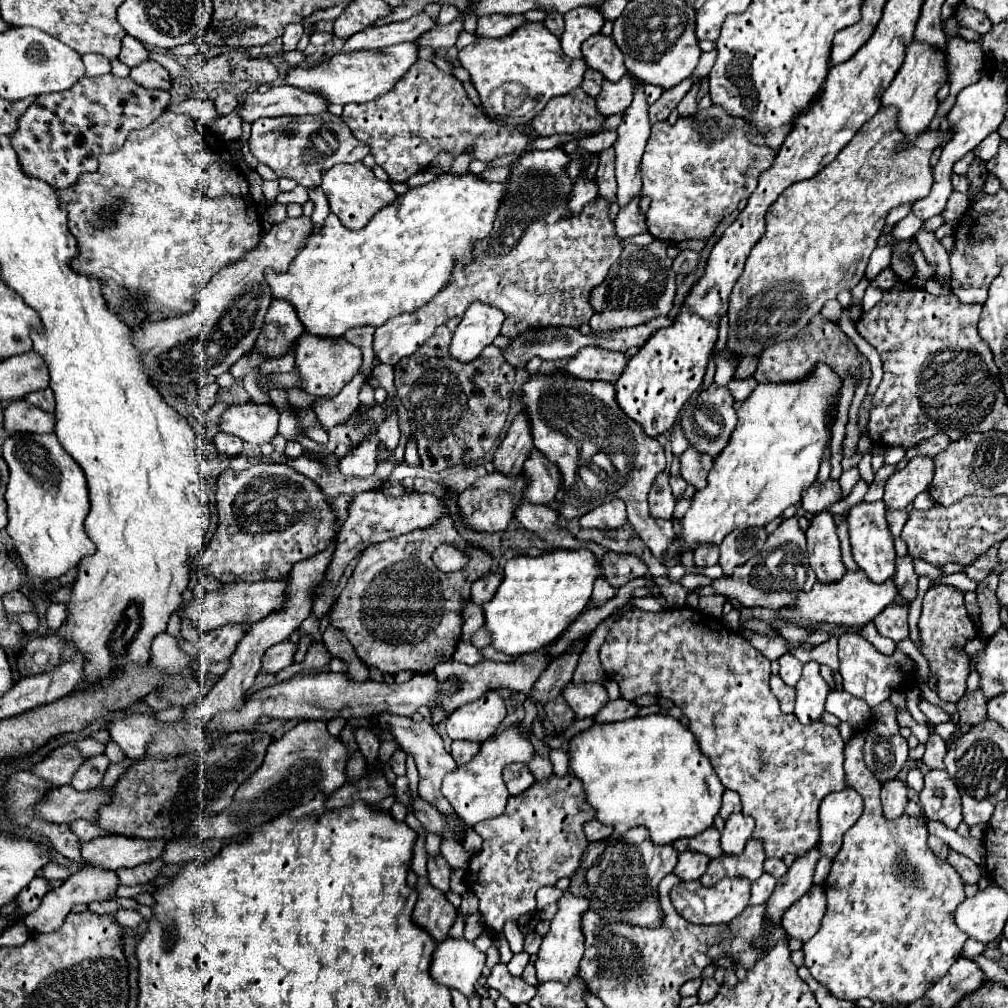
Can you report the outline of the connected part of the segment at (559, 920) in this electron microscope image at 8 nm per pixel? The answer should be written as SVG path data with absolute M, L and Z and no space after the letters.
M568 891L564 893L564 897L560 897L558 913L550 923L550 931L542 939L538 957L534 961L540 983L558 981L558 983L568 985L574 977L578 977L578 963L580 963L582 953L584 953L584 935L580 929L580 919L582 919L582 913L586 909L588 907L586 907L586 901L582 901L582 897L570 897Z

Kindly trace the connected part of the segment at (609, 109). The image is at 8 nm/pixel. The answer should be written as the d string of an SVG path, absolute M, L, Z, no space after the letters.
M626 73L618 83L604 81L602 93L596 97L598 99L598 111L606 113L606 115L626 111L634 99L636 89L640 89L640 87L644 87L644 81L640 81L632 73Z

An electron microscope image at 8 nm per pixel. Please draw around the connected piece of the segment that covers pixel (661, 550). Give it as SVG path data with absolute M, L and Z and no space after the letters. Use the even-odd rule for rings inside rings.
M544 361L538 377L522 385L522 393L532 423L534 447L560 467L566 491L570 493L564 495L560 515L578 519L582 513L618 497L628 507L628 523L636 529L654 557L666 567L680 565L682 555L666 557L676 541L672 521L654 521L648 511L650 485L666 469L664 449L656 439L644 433L642 425L634 419L630 421L620 409L614 385L608 381L574 379L560 369L560 363L554 365L554 361ZM588 441L598 449L594 455L588 455Z

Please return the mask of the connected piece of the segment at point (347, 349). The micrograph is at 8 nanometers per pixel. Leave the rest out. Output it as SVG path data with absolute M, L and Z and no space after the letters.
M302 333L298 337L296 347L296 371L302 375L302 389L316 397L334 397L340 389L356 375L362 365L362 351L348 343L346 339L332 337L314 337L310 333Z

